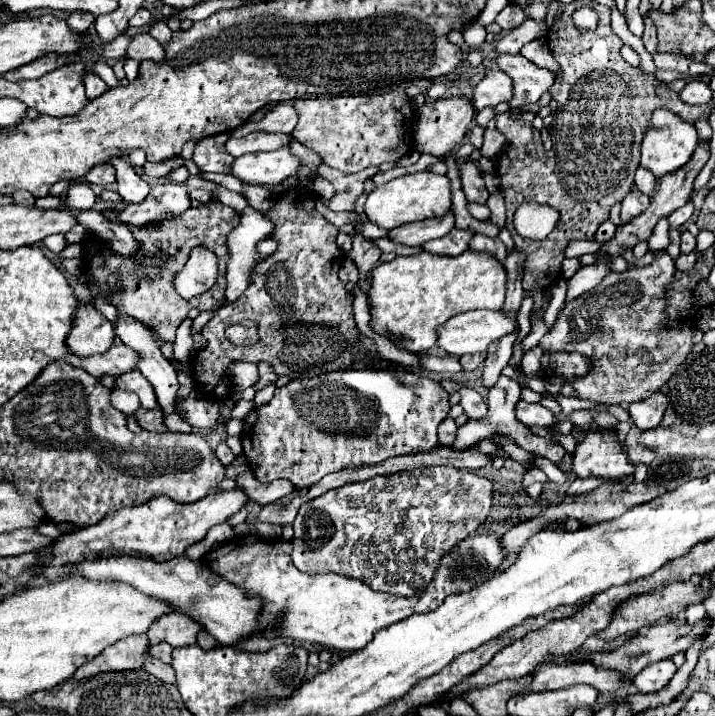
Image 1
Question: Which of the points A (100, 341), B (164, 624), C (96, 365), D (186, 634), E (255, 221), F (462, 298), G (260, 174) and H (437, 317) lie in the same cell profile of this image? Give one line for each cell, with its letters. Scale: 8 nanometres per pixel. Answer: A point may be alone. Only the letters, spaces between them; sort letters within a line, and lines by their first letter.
A
B D
C
E
F H
G

